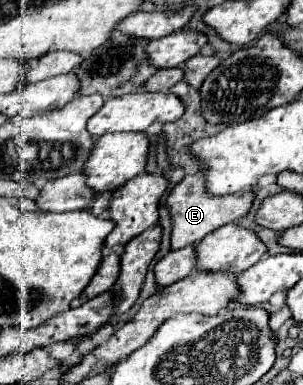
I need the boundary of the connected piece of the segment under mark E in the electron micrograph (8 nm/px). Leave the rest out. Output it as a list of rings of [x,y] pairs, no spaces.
[[[203,171],[187,175],[167,197],[167,205],[173,217],[173,233],[171,233],[171,249],[181,249],[191,243],[199,243],[205,235],[215,231],[215,227],[223,227],[227,223],[237,221],[247,215],[255,201],[253,191],[235,193],[235,195],[207,195],[207,187],[203,187]]]

